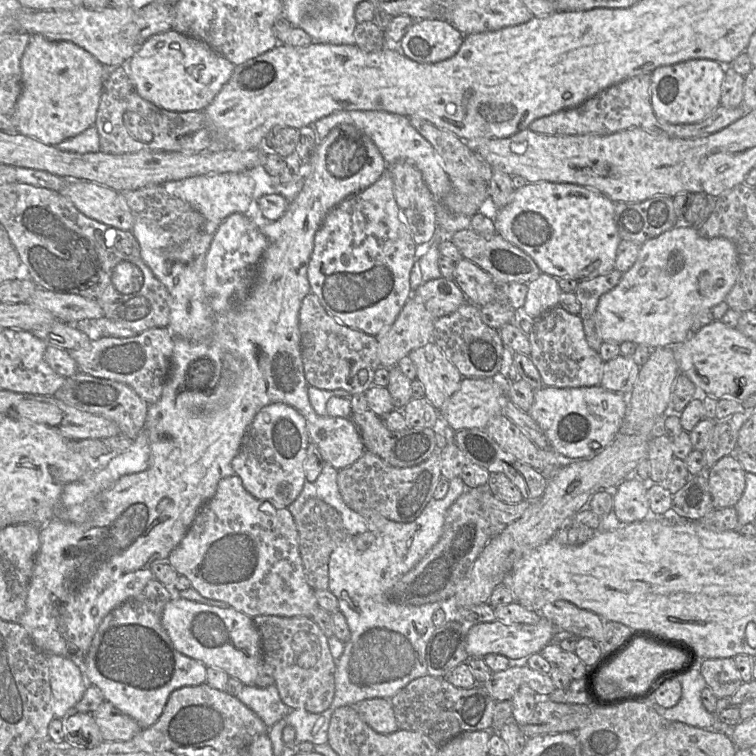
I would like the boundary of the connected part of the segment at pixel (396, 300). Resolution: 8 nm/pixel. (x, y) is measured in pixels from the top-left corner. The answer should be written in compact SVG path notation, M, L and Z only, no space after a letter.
M387 169L374 184L345 199L325 216L315 234L308 266L311 292L339 322L376 337L395 322L413 295L410 273L416 261L415 250Z

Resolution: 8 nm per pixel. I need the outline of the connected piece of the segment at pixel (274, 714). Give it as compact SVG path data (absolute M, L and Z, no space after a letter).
M275 684L266 688L244 686L236 697L259 716L268 728L283 719L290 710L297 710L283 703Z

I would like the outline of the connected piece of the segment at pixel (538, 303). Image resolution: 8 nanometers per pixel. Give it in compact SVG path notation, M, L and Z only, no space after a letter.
M541 273L537 279L529 282L527 285L528 292L525 303L522 308L516 309L517 315L526 314L530 318L536 320L548 310L559 306L559 296L562 290L555 277Z

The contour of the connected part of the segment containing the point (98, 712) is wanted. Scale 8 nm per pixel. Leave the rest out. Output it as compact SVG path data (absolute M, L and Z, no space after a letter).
M104 701L91 714L99 726L104 741L128 741L142 730L134 719L108 701Z

